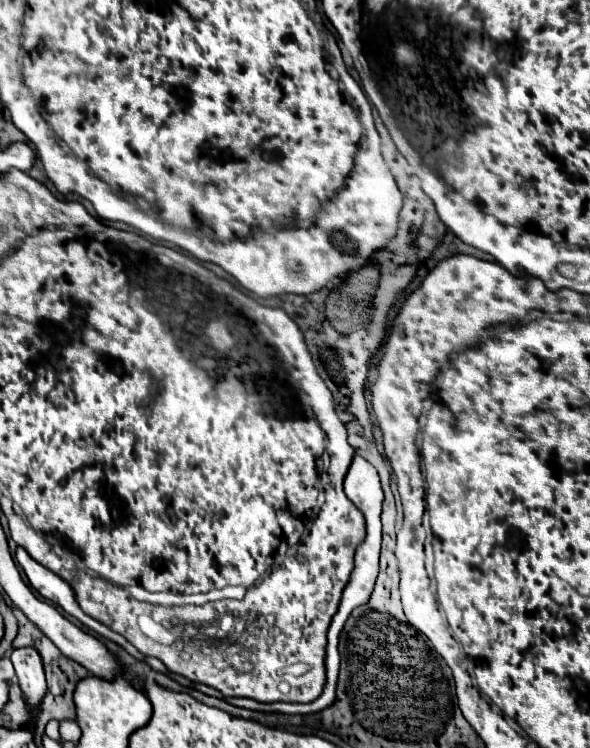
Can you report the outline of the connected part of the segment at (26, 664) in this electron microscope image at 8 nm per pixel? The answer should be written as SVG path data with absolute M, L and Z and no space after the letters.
M18 648L18 650L12 650L10 660L14 664L18 684L22 688L26 710L30 716L36 718L42 698L46 694L46 678L44 678L40 654L34 648Z

